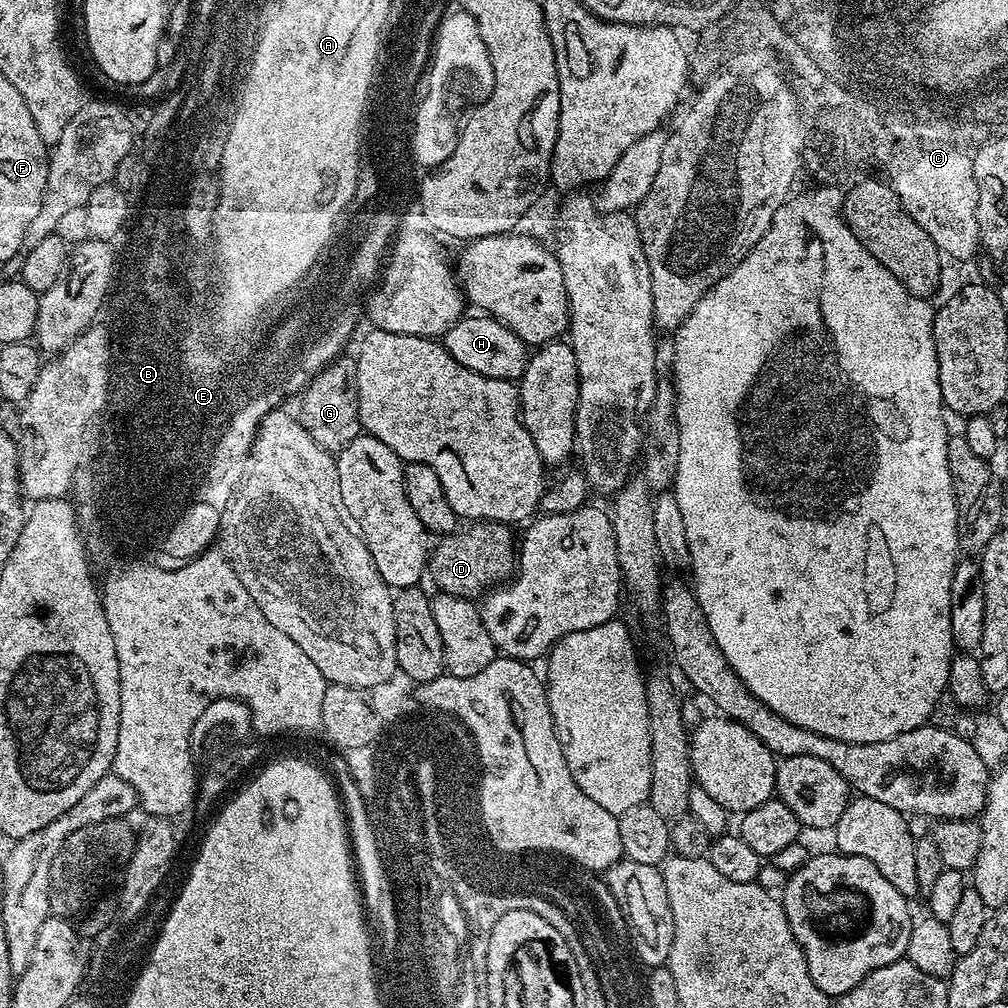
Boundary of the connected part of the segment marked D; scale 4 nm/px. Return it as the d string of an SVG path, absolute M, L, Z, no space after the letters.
M479 521L441 537L429 557L428 574L436 588L455 596L476 598L505 583L516 568L513 529L496 521Z

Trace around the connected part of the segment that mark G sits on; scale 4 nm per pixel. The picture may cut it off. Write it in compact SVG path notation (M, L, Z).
M341 354L329 362L309 382L299 397L300 425L308 431L310 438L318 442L327 452L338 454L354 438L361 435L360 415L358 414L358 394L356 393L356 362L351 355Z

